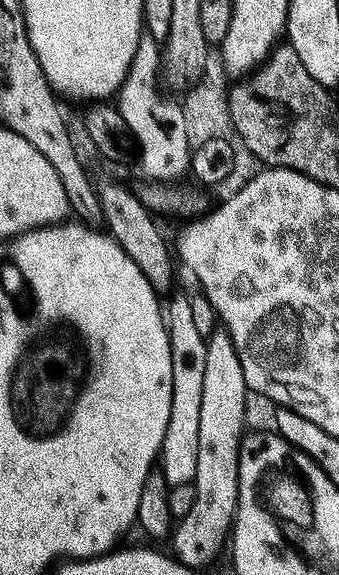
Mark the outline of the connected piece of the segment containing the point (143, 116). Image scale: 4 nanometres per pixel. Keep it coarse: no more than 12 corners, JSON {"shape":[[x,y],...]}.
{"shape":[[143,33],[116,107],[151,183],[187,177],[182,106],[158,91],[160,42]]}

